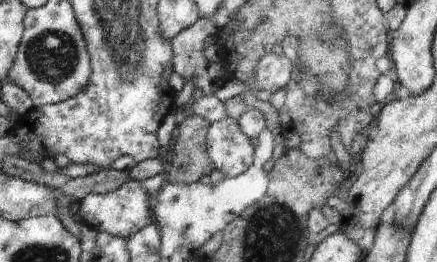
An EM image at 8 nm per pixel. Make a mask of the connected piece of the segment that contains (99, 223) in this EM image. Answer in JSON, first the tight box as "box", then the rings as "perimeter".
{"box":[79,179,150,238],"perimeter":[[[140,179],[125,181],[118,189],[106,193],[89,193],[79,202],[83,221],[97,232],[128,238],[150,224],[148,195],[140,186]]]}

